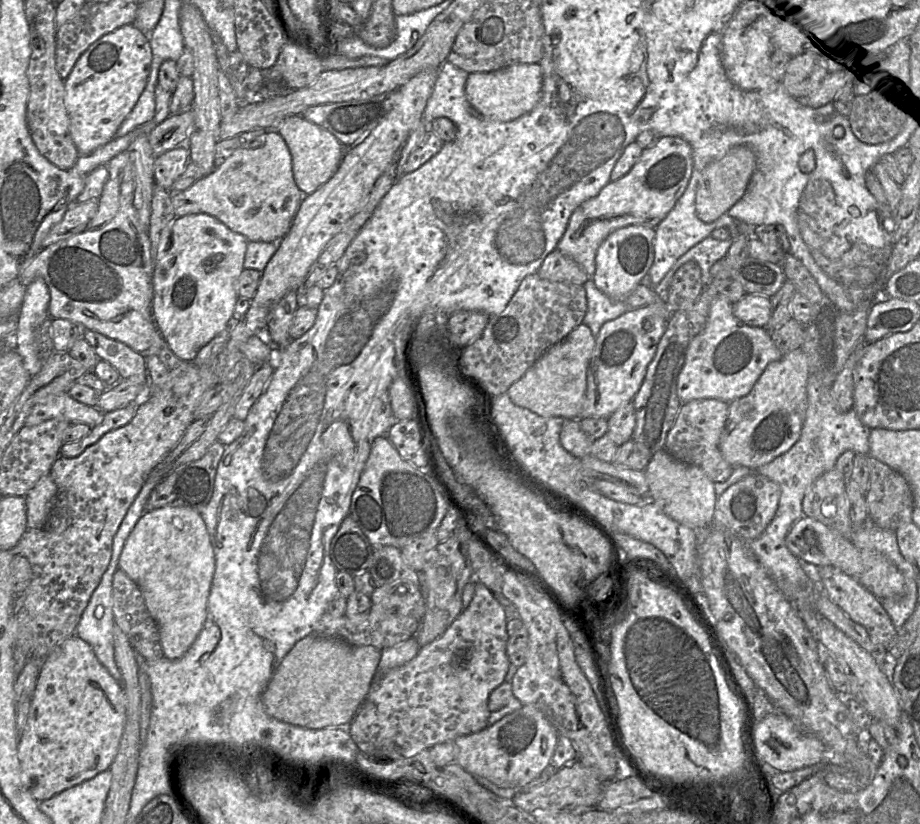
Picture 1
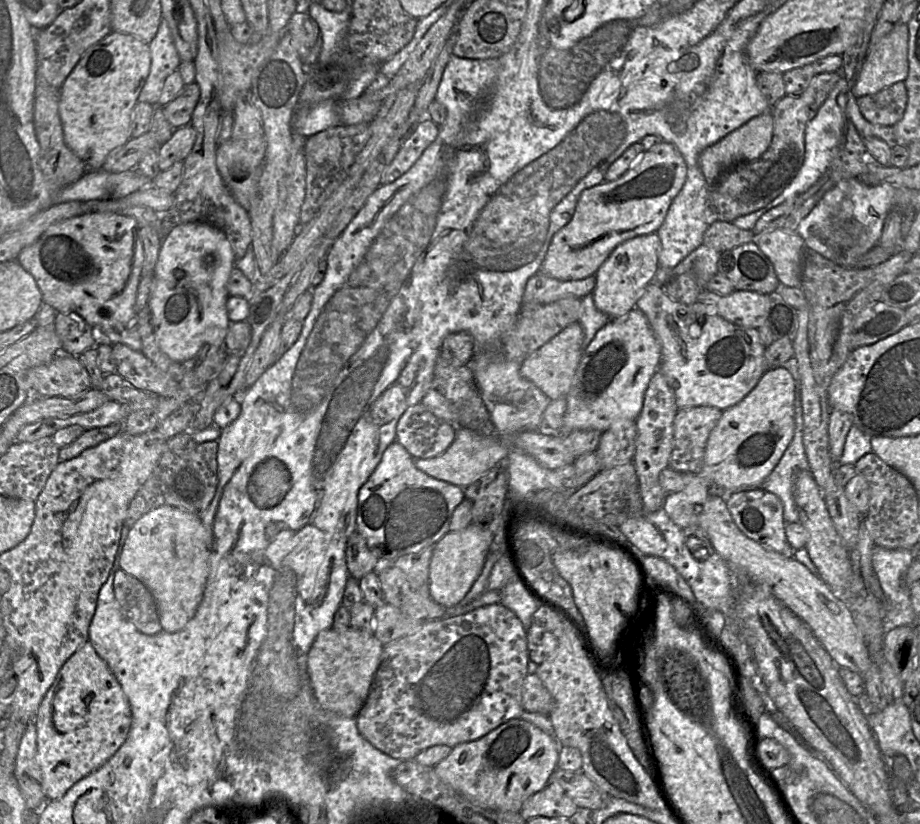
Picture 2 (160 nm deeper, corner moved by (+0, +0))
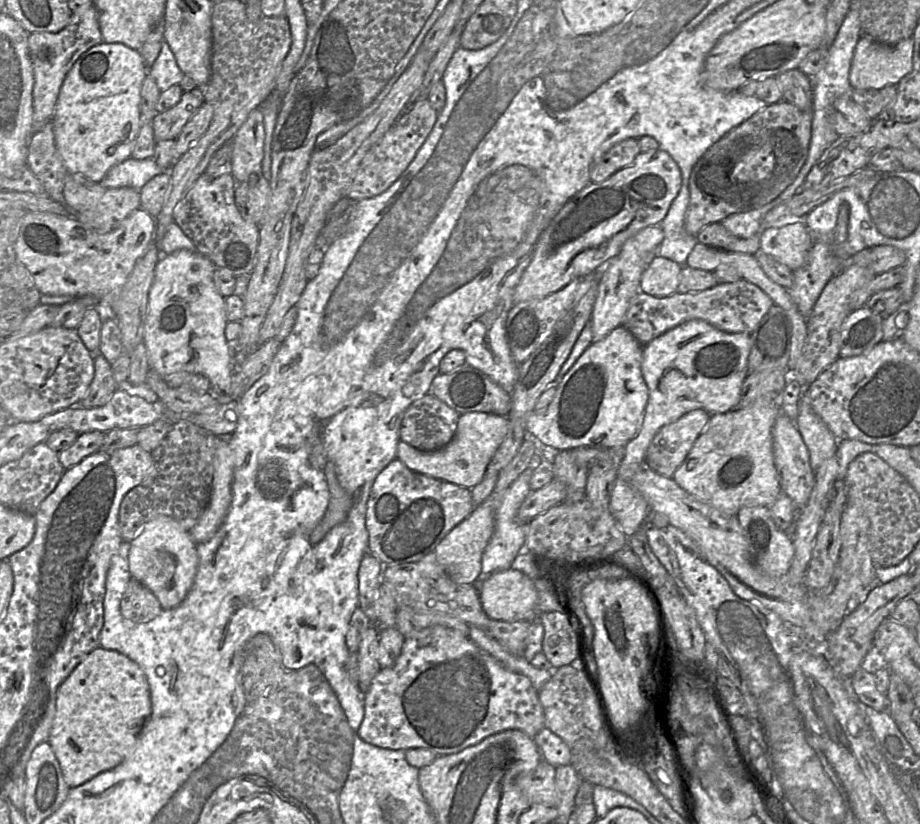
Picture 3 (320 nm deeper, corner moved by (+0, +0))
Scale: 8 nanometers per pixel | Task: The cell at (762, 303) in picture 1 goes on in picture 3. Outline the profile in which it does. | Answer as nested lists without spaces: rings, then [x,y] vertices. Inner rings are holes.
[[[744,279],[733,283],[718,283],[698,292],[676,292],[667,297],[656,297],[639,290],[626,313],[624,326],[642,345],[694,319],[704,320],[729,333],[752,333],[772,305],[773,301],[763,290]]]

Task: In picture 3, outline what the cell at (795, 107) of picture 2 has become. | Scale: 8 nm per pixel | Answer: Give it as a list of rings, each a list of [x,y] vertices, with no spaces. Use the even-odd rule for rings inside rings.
[[[781,100],[767,105],[713,144],[699,159],[689,178],[690,203],[685,216],[685,229],[693,235],[707,225],[726,217],[758,209],[777,198],[798,176],[808,159],[813,111],[801,110]]]

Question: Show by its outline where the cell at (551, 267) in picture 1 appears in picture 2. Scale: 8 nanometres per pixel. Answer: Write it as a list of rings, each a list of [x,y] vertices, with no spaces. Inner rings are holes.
[[[538,272],[526,284],[522,303],[547,304],[563,298],[583,298],[593,292],[596,276],[562,281]]]

